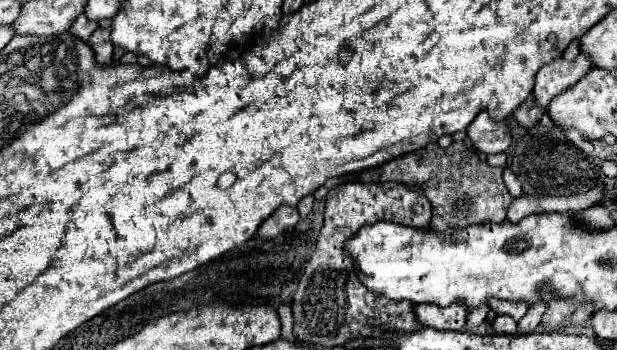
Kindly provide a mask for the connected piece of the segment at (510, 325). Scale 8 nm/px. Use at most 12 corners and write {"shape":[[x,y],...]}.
{"shape":[[499,315],[493,327],[497,333],[515,333],[517,321],[509,315]]}

